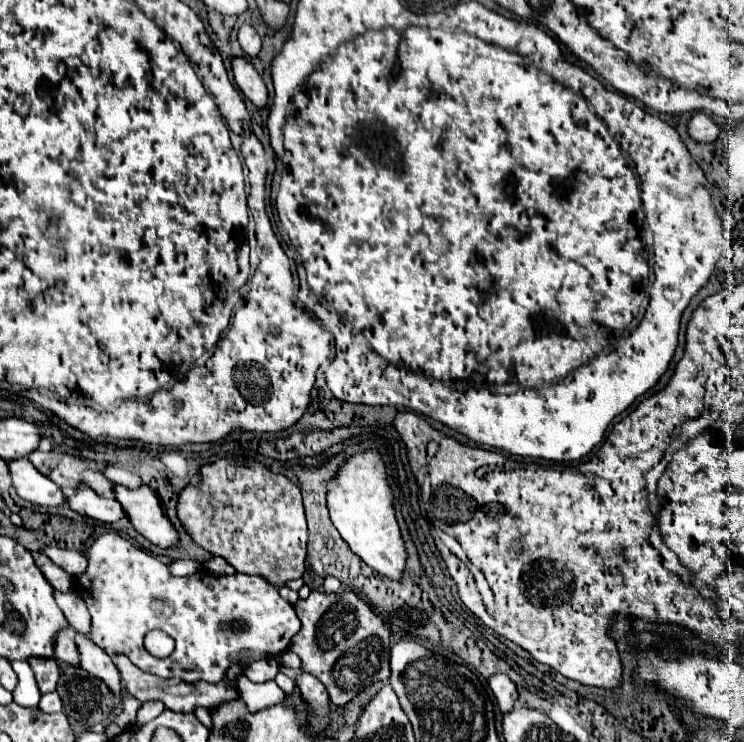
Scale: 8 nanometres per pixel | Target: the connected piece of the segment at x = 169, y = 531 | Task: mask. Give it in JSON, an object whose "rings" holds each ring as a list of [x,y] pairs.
{"rings":[[[113,485],[113,497],[121,503],[129,523],[151,543],[159,547],[171,547],[179,541],[175,527],[165,515],[159,497],[147,485],[125,487]]]}

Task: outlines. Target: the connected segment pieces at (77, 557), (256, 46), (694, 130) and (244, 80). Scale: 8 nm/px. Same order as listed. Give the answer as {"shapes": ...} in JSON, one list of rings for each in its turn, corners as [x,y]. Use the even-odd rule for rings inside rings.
{"shapes":[[[[45,547],[43,551],[45,555],[49,555],[49,559],[59,565],[63,571],[67,571],[71,577],[79,577],[83,575],[87,569],[87,557],[79,551],[69,551],[69,549],[59,549],[59,547]]],[[[241,25],[239,27],[239,43],[243,47],[243,51],[249,55],[249,57],[255,57],[261,49],[261,37],[257,35],[255,27],[253,25]]],[[[695,113],[693,119],[689,121],[689,135],[701,143],[713,143],[721,135],[721,125],[707,117],[705,113]]],[[[233,57],[231,67],[233,67],[235,83],[243,91],[243,95],[247,99],[251,99],[257,107],[265,107],[267,87],[263,83],[261,75],[257,73],[257,69],[251,65],[251,61],[247,61],[245,57]]]]}

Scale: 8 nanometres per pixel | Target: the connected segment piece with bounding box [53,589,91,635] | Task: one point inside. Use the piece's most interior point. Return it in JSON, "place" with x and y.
{"place":[73,607]}

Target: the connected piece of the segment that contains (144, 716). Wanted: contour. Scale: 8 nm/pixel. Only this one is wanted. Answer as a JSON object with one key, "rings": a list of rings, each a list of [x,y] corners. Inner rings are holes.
{"rings":[[[147,701],[139,707],[137,711],[137,725],[141,725],[143,721],[151,721],[155,719],[159,713],[163,713],[163,703],[161,701]]]}

